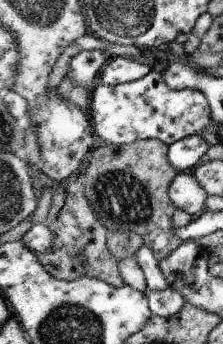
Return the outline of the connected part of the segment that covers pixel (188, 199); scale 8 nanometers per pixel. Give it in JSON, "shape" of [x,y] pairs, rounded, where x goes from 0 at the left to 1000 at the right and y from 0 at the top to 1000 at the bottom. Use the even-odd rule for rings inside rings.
{"shape":[[[834,500],[785,512],[762,541],[771,593],[794,608],[852,622],[857,631],[906,622],[924,610],[928,555],[892,526]]]}

